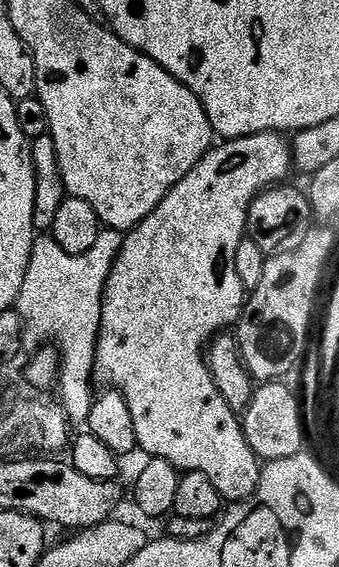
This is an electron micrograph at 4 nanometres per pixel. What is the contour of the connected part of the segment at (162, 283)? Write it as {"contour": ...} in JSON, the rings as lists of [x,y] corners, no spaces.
{"contour":[[[280,131],[255,133],[249,137],[233,137],[217,144],[209,149],[206,156],[196,164],[194,171],[187,173],[166,195],[166,199],[162,199],[162,203],[158,203],[158,207],[154,207],[154,211],[149,217],[142,219],[142,223],[138,223],[128,230],[122,243],[122,249],[118,251],[116,262],[104,284],[100,334],[96,344],[96,362],[94,363],[95,380],[99,384],[101,381],[104,387],[111,387],[126,399],[126,403],[130,407],[130,415],[134,419],[134,435],[137,446],[141,450],[145,449],[149,458],[166,459],[166,463],[170,463],[175,469],[181,471],[204,473],[206,479],[210,479],[210,483],[214,483],[214,487],[218,487],[221,498],[228,503],[239,503],[251,497],[252,492],[256,489],[256,484],[260,481],[262,461],[246,443],[244,427],[237,410],[230,408],[226,399],[222,399],[208,370],[206,350],[212,338],[218,333],[231,330],[240,320],[241,313],[244,312],[246,290],[242,279],[238,279],[238,271],[234,268],[234,254],[238,252],[238,243],[245,240],[246,237],[250,203],[265,189],[277,183],[287,182],[289,180],[288,172],[291,174],[293,169],[292,146],[289,138]]]}

